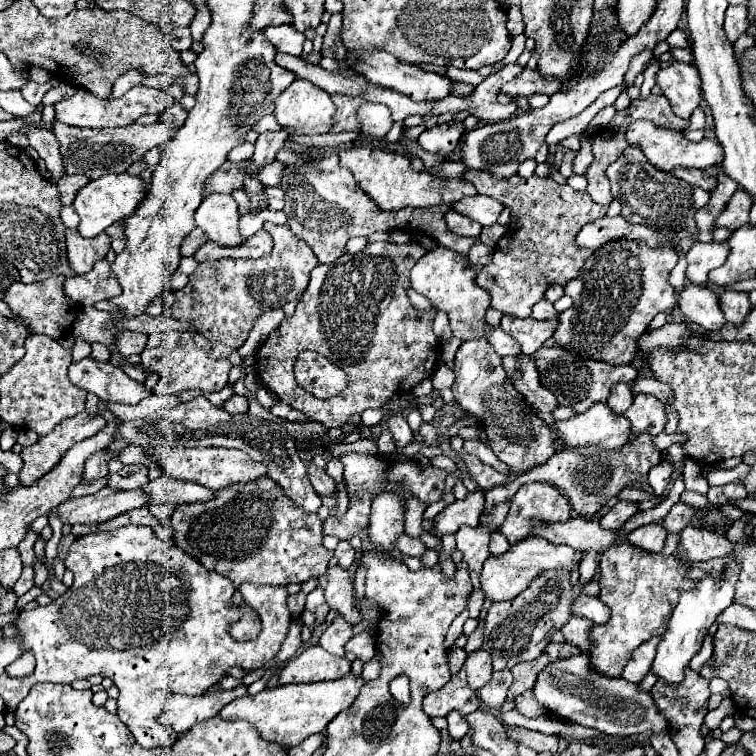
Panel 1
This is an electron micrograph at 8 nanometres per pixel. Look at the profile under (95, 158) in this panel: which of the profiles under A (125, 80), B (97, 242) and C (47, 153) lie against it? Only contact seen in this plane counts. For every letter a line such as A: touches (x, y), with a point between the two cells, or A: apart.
A: apart
B: apart
C: touches (59, 150)

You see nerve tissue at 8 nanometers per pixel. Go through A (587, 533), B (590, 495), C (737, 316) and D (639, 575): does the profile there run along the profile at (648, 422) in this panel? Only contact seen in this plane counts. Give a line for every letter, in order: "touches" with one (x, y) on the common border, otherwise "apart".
A: apart
B: touches (643, 432)
C: apart
D: apart

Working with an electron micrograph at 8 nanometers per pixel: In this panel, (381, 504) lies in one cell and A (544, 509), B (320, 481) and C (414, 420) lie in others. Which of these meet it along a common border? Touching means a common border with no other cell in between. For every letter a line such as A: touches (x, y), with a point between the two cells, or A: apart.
A: apart
B: apart
C: apart

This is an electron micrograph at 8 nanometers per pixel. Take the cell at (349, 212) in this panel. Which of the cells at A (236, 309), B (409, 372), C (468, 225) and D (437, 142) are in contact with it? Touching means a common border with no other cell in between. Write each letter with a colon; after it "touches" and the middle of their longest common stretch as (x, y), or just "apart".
A: touches (304, 242)
B: touches (333, 260)
C: touches (452, 231)
D: apart

